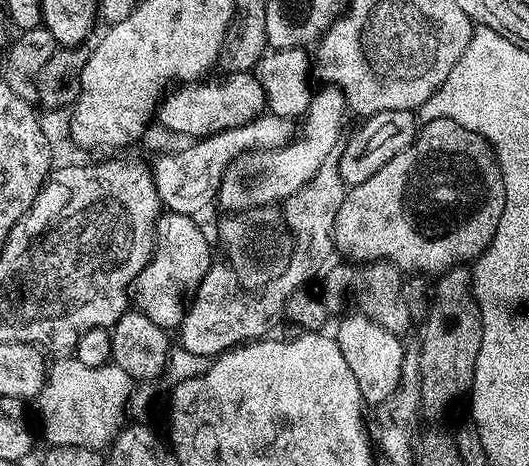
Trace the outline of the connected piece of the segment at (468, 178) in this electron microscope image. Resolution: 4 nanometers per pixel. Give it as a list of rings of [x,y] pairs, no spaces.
[[[433,119],[432,121],[422,123],[421,126],[419,126],[418,134],[415,135],[412,142],[410,142],[408,149],[404,149],[400,153],[396,153],[396,157],[392,157],[392,161],[388,161],[388,165],[384,165],[380,169],[376,169],[376,173],[372,173],[372,177],[368,177],[368,181],[355,183],[349,188],[349,190],[347,190],[346,196],[344,197],[344,205],[340,205],[340,213],[336,213],[336,225],[334,226],[334,249],[339,256],[342,254],[343,257],[346,258],[343,260],[353,261],[358,265],[375,261],[385,261],[387,263],[394,264],[394,266],[403,273],[417,273],[427,277],[437,277],[441,275],[442,272],[449,271],[451,267],[469,264],[471,261],[477,259],[479,255],[483,255],[485,253],[486,247],[498,231],[498,226],[500,225],[500,213],[504,213],[504,181],[502,180],[502,174],[500,173],[498,159],[494,156],[494,151],[490,147],[489,143],[487,143],[484,137],[480,137],[476,133],[472,133],[472,129],[464,129],[464,125],[456,125],[456,121],[452,121],[451,119]]]

